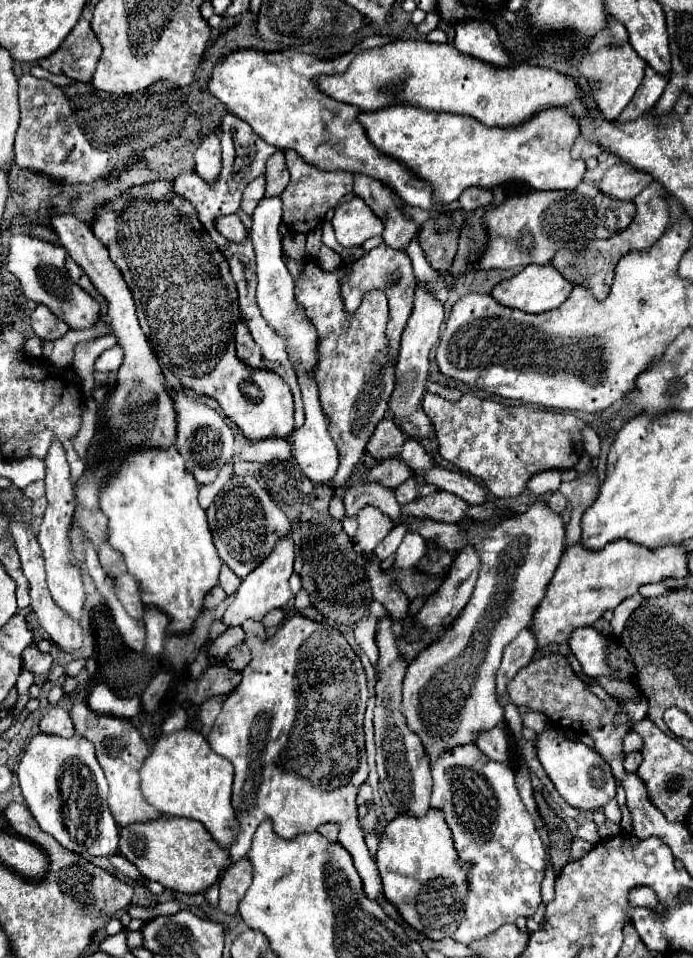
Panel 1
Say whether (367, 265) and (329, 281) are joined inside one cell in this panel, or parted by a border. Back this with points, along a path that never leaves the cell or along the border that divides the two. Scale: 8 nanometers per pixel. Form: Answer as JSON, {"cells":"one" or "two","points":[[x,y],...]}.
{"cells":"two","points":[[348,265],[347,274],[341,279],[340,288],[341,297],[344,303],[344,312],[347,312],[347,315],[353,315]]}

